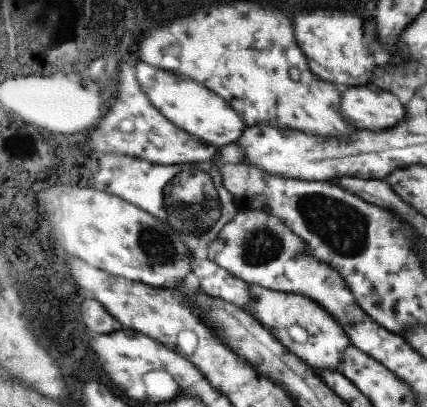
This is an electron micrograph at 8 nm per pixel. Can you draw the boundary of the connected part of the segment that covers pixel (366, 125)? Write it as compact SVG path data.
M369 87L350 88L342 94L342 114L358 129L392 129L405 122L409 111L407 104L402 104L398 96L389 91Z

